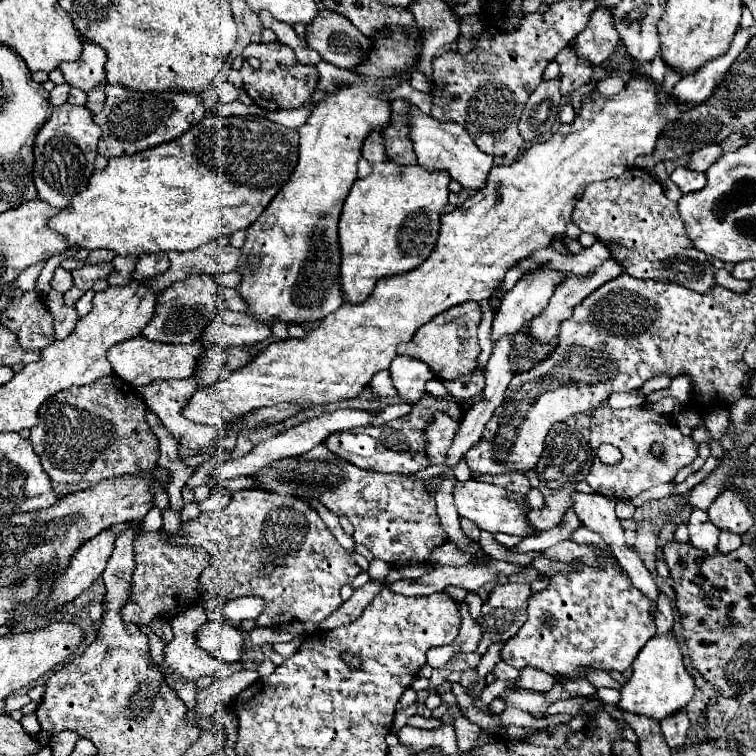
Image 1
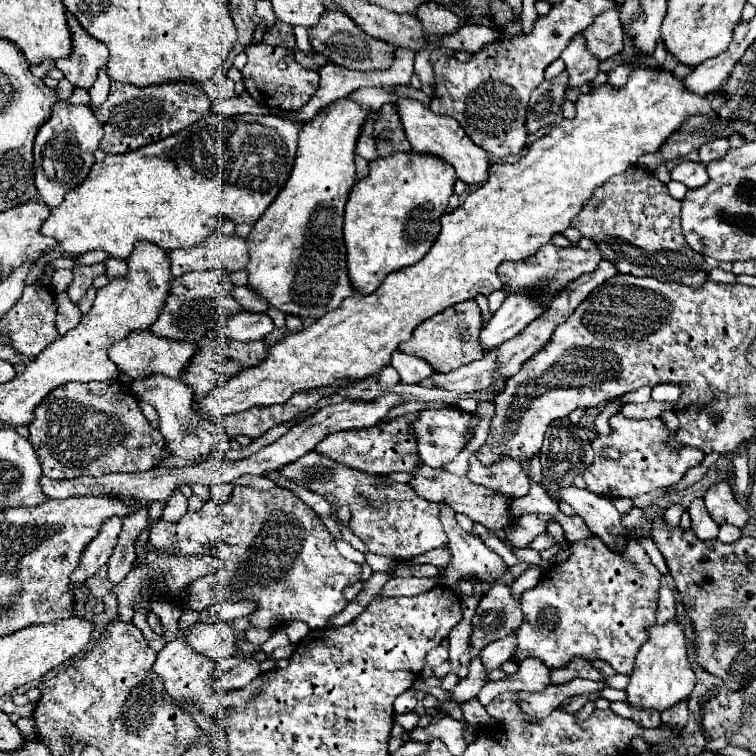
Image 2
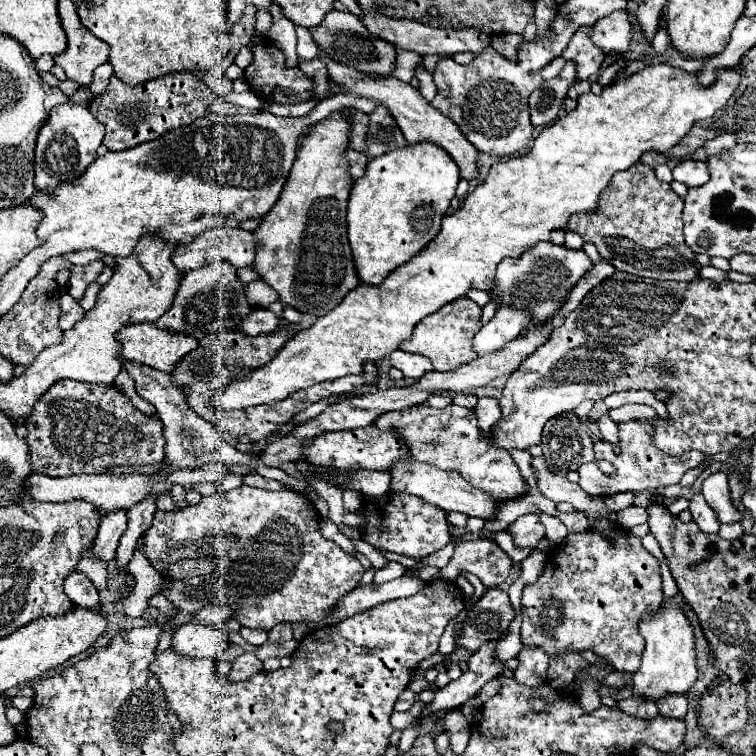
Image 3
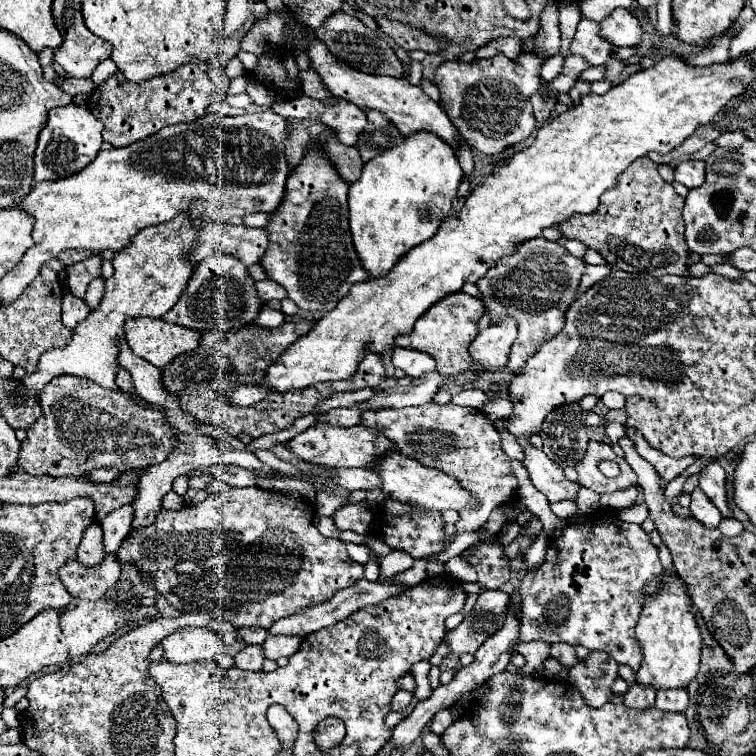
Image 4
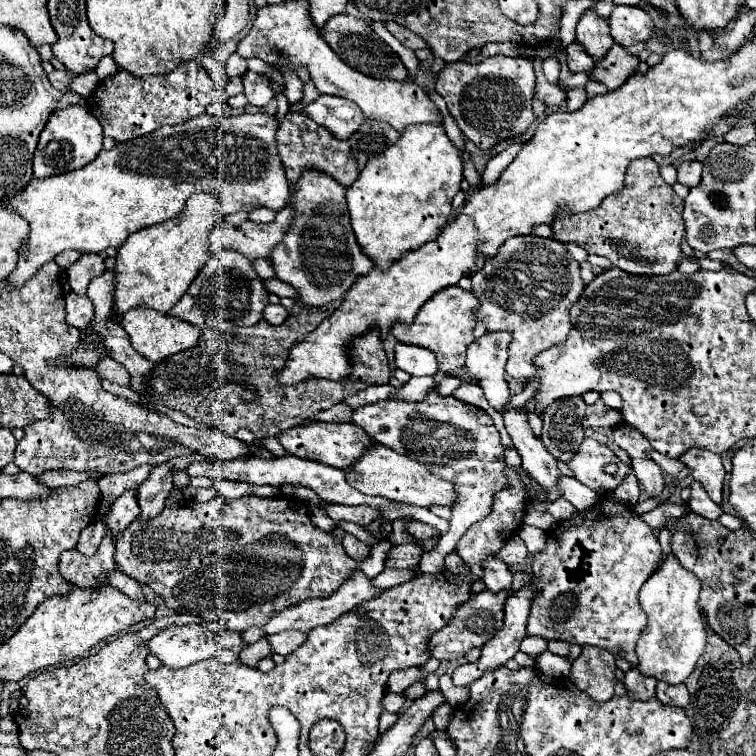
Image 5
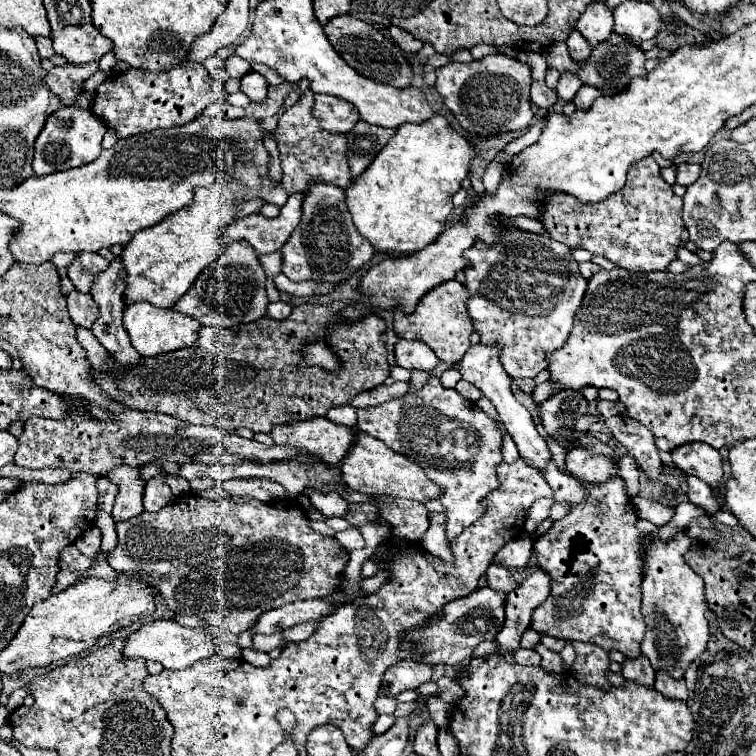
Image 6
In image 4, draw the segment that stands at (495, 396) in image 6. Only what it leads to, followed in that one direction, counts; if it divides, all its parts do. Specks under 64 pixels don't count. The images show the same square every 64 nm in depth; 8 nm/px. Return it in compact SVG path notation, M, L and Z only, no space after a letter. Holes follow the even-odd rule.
M506 316L476 334L470 344L470 356L474 358L474 362L482 362L488 370L502 370L508 362L508 354L514 340L516 320L512 316ZM522 444L526 458L524 458L524 468L530 474L530 480L538 492L542 492L550 502L560 502L560 500L572 500L576 502L580 486L570 482L562 468L556 466L542 450L536 450L532 444Z

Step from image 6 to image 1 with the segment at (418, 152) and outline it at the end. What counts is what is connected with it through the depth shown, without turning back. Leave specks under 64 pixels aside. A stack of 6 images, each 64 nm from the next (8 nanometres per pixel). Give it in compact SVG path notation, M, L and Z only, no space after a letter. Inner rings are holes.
M394 160L374 164L374 170L366 178L358 178L344 202L338 240L340 240L340 290L350 304L362 304L374 290L380 278L396 276L418 268L434 250L440 230L440 216L448 204L448 172L428 172L420 166L400 168Z

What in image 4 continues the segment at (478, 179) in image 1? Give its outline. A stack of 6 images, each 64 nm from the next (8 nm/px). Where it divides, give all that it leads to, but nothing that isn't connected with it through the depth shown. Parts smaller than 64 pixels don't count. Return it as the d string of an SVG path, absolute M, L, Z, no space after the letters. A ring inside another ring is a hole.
M314 34L306 36L310 42L308 48L308 56L310 56L310 64L316 68L316 72L320 72L326 88L336 96L336 98L344 98L348 102L354 102L356 106L364 108L364 110L380 110L384 112L392 124L400 130L400 134L404 138L416 134L416 132L432 132L436 134L440 140L444 140L448 146L452 146L454 150L458 150L460 146L460 134L454 128L454 124L450 122L450 118L444 114L444 110L430 100L420 86L412 86L406 78L392 78L392 76L374 76L374 74L364 74L358 72L346 64L342 64L340 60L336 60L328 48L324 48L324 44L320 44L320 40L314 38Z

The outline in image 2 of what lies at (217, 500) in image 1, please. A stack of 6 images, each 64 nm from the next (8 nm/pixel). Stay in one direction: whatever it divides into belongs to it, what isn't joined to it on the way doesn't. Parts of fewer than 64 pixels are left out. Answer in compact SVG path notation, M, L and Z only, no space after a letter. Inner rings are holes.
M220 484L220 486L214 486L212 488L212 492L210 492L210 500L216 504L222 504L222 502L226 502L228 498L230 498L230 492L232 492L232 484Z

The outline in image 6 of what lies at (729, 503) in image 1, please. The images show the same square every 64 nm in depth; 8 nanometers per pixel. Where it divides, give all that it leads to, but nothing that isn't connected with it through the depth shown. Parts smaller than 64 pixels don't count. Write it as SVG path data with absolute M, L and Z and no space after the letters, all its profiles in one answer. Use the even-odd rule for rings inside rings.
M684 444L684 448L676 448L676 452L672 452L672 462L688 476L704 480L712 490L722 482L724 470L720 452L708 448L708 444Z

